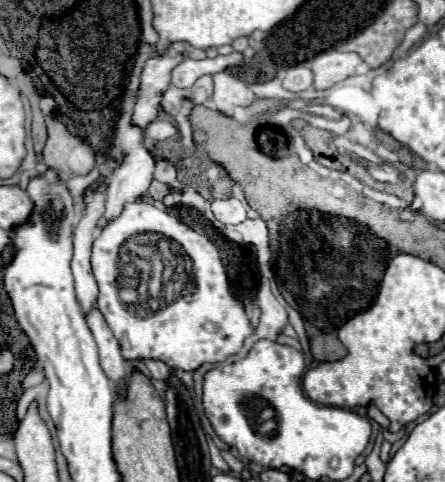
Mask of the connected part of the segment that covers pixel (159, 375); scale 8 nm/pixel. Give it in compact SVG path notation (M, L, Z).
M142 360L142 362L150 370L152 378L156 378L156 380L168 380L170 378L170 368L164 362L160 362L160 360Z

